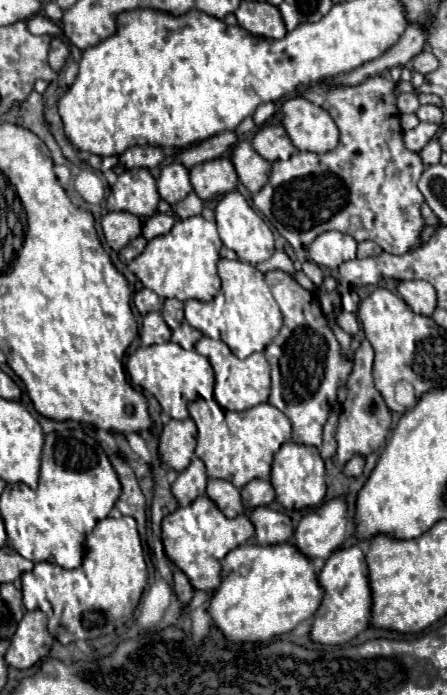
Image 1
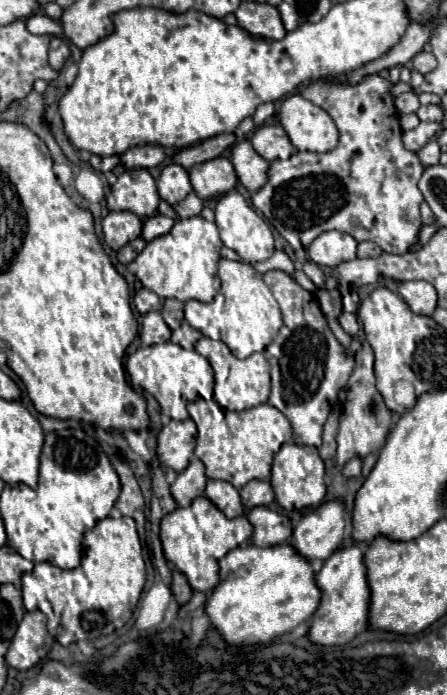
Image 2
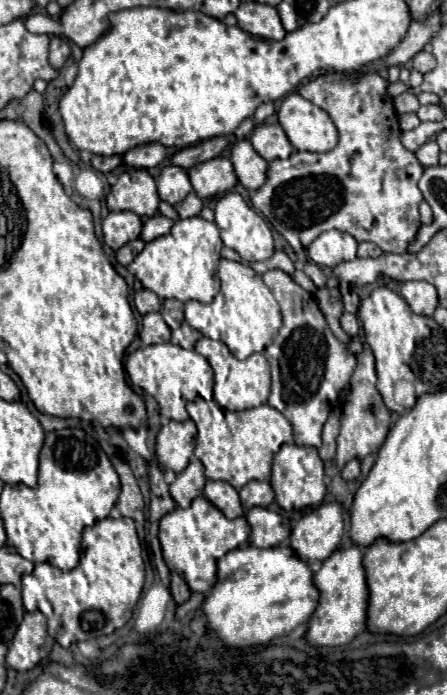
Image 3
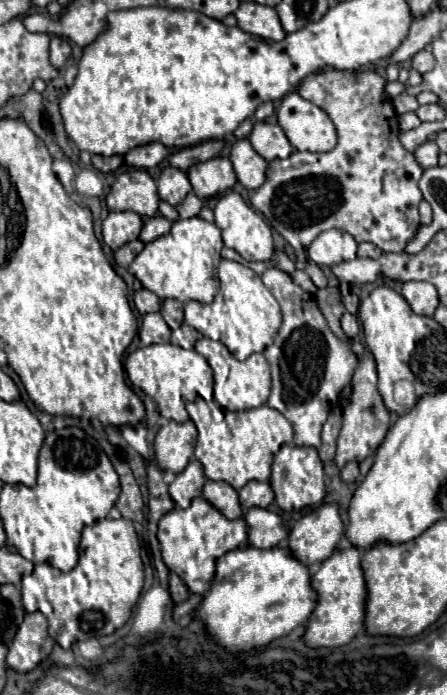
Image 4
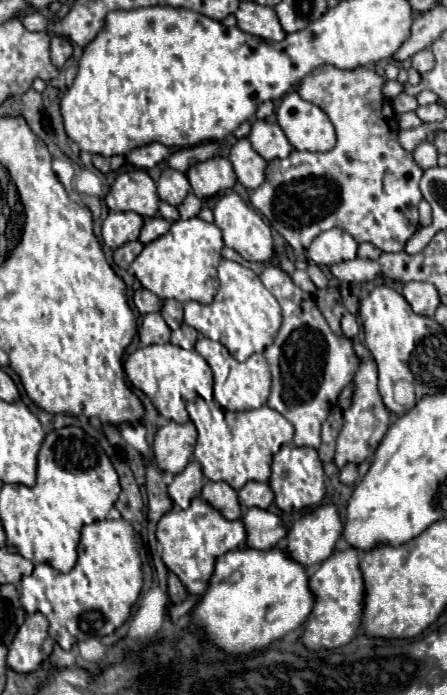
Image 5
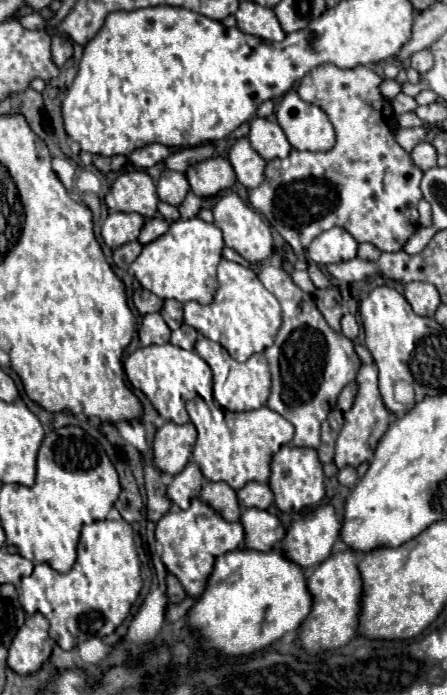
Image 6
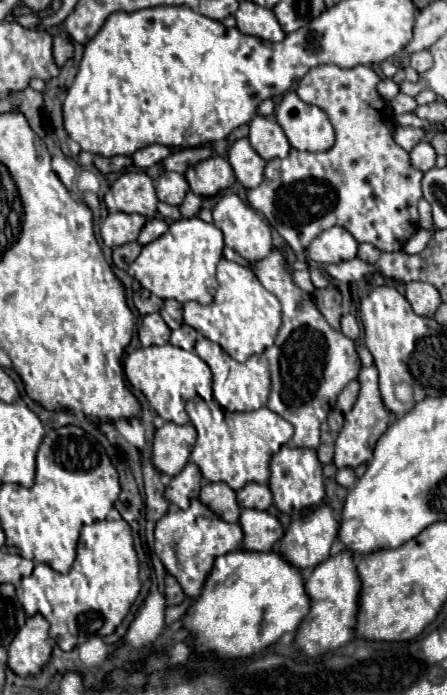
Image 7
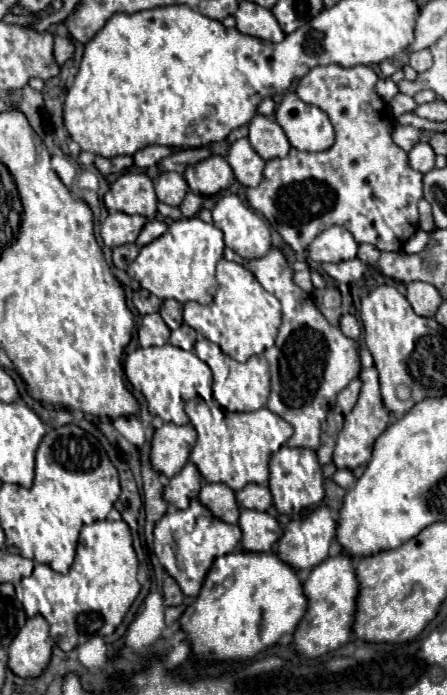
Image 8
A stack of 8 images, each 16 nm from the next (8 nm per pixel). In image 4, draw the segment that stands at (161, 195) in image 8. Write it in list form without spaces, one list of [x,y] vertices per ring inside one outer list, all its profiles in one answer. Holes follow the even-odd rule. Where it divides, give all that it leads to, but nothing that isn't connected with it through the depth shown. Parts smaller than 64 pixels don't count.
[[[166,166],[162,170],[162,174],[158,178],[158,194],[164,202],[176,206],[186,198],[186,194],[190,190],[192,190],[192,186],[190,186],[190,180],[184,170],[172,168],[172,166]]]

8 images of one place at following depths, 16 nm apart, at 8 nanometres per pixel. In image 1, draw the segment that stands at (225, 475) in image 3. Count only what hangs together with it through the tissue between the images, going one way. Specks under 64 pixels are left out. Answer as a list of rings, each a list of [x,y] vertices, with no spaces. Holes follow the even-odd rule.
[[[198,397],[188,402],[187,408],[197,426],[195,455],[206,464],[210,478],[230,480],[236,488],[242,488],[254,478],[268,480],[274,454],[284,442],[292,440],[290,420],[268,402],[227,414],[215,399],[207,401]]]

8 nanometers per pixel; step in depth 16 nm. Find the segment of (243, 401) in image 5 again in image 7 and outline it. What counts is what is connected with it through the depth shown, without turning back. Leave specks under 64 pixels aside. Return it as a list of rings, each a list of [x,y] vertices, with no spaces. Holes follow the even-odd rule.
[[[204,336],[198,338],[194,350],[212,368],[213,397],[215,400],[218,400],[218,404],[224,410],[229,412],[246,412],[258,410],[260,406],[266,404],[268,394],[270,394],[270,370],[268,370],[268,360],[262,354],[254,354],[246,362],[240,364],[240,362],[232,360],[216,342],[210,342]],[[226,364],[228,364],[228,368],[226,368]],[[226,372],[228,372],[228,376],[226,376]]]

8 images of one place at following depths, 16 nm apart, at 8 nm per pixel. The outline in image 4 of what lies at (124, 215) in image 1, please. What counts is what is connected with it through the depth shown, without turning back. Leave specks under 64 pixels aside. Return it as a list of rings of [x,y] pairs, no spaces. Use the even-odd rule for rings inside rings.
[[[110,212],[102,222],[104,242],[112,250],[118,250],[126,242],[136,240],[140,236],[140,230],[142,230],[142,218],[134,212]]]

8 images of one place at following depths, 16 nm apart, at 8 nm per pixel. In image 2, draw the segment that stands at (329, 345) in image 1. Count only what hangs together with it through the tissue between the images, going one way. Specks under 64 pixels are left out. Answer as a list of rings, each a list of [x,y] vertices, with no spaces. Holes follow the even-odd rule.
[[[282,270],[266,272],[264,282],[270,286],[284,316],[284,326],[274,342],[264,350],[264,356],[272,366],[272,394],[268,404],[278,408],[290,420],[296,444],[320,448],[322,426],[332,406],[338,402],[338,390],[348,384],[354,370],[354,358],[344,354],[344,348],[328,328],[328,322],[312,292],[304,290],[290,274]]]

